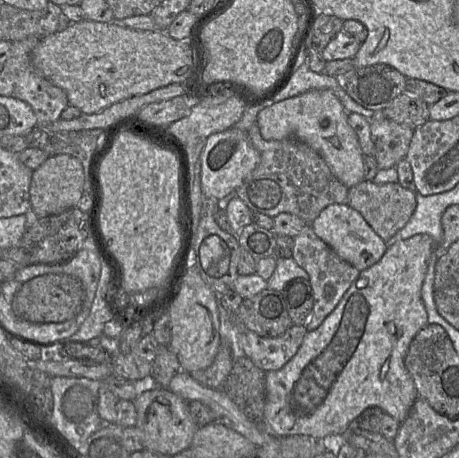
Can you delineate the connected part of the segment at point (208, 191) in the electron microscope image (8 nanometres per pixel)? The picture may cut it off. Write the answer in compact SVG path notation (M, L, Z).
M236 127L213 133L206 138L200 154L201 189L205 196L221 199L238 188L260 161L259 152L249 141L247 131Z

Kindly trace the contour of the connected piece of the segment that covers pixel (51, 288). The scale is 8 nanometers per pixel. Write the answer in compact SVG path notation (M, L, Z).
M48 273L25 282L14 296L14 314L32 323L59 323L74 318L82 309L85 290L79 278L68 274Z

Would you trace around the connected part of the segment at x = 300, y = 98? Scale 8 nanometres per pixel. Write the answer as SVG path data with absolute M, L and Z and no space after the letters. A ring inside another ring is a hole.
M311 90L263 108L257 115L257 125L266 140L294 137L310 146L324 159L335 177L351 188L365 180L364 155L347 118L348 112L331 90Z

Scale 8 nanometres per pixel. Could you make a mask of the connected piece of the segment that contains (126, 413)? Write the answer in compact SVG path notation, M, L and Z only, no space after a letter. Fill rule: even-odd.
M102 383L99 388L98 414L102 423L117 423L123 428L136 426L137 412L134 402L118 399Z

